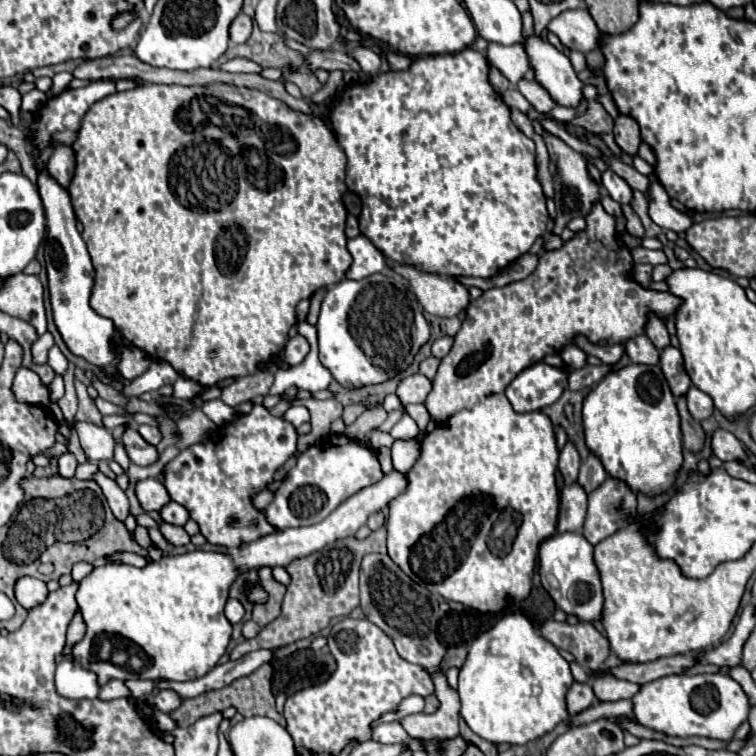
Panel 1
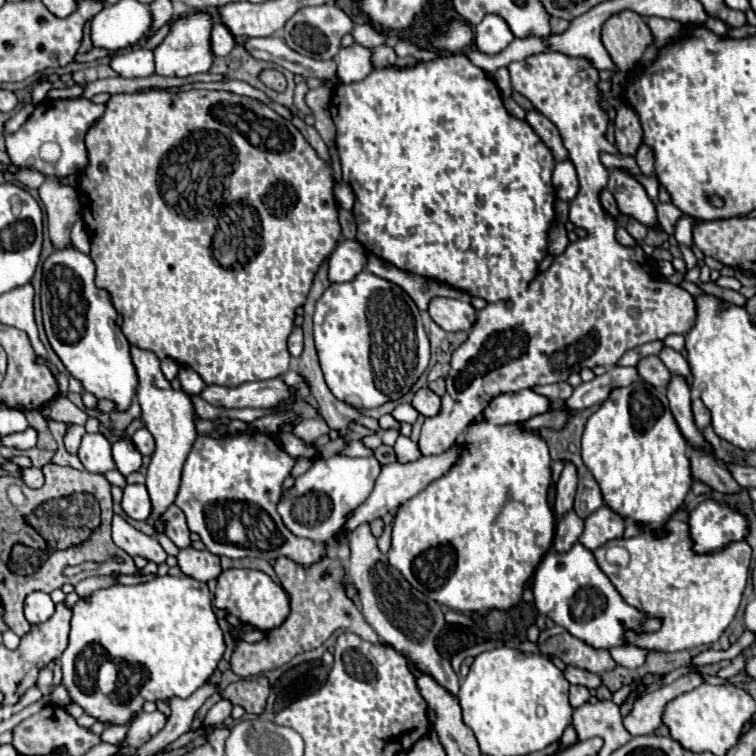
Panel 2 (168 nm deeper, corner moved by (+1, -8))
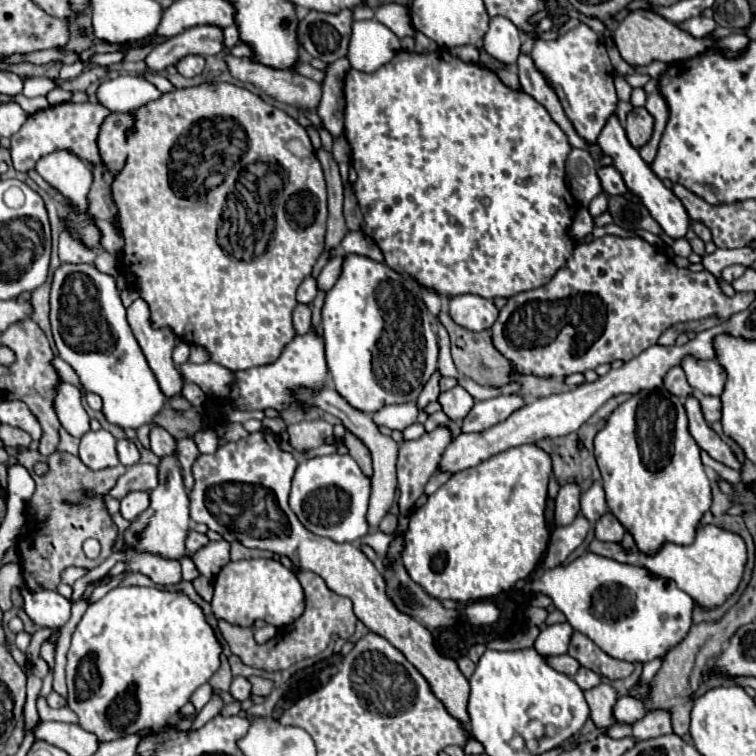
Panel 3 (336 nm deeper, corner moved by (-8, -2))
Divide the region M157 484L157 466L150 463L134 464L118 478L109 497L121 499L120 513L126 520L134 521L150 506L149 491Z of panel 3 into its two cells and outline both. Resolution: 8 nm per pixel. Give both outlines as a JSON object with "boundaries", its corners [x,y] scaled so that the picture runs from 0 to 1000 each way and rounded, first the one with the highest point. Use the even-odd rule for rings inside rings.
{"boundaries":[[[[184,612],[168,618],[163,630],[156,632],[153,644],[144,652],[147,659],[164,659],[179,648],[200,649],[209,640],[208,616]]],[[[179,648],[160,659],[159,679],[171,689],[177,689],[198,669],[198,652],[192,648]]]]}

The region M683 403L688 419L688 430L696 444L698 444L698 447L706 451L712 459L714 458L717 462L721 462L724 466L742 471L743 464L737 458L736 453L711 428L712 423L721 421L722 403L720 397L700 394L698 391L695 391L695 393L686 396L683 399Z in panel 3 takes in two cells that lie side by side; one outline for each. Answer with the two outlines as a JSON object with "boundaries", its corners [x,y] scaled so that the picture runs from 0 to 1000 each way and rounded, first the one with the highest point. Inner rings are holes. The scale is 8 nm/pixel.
{"boundaries":[[[[919,517],[919,524],[926,530],[926,538],[935,561],[940,562],[947,557],[954,557],[955,533],[952,525],[926,521],[923,517]]],[[[919,520],[907,524],[903,528],[903,533],[910,554],[910,569],[923,591],[958,616],[981,623],[983,614],[975,606],[974,599],[971,599],[963,586],[958,585],[942,569],[940,562],[935,561],[926,538],[926,530],[919,524]]]]}

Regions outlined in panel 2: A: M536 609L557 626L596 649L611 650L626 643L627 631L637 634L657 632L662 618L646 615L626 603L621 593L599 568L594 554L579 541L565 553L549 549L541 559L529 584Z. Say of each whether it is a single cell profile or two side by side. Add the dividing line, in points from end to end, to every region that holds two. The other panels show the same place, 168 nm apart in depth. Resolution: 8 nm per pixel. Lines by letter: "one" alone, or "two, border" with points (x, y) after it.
A: one

